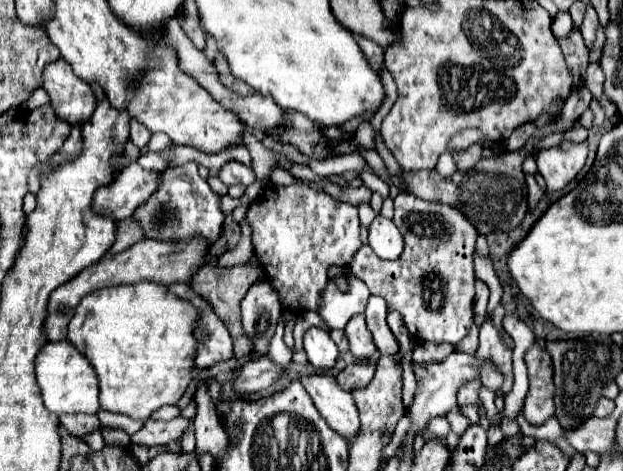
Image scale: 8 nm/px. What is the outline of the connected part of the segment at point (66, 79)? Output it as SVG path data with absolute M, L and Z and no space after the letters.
M63 59L45 67L43 89L49 93L57 115L71 125L83 125L89 121L97 107L97 99L91 87L79 79Z

